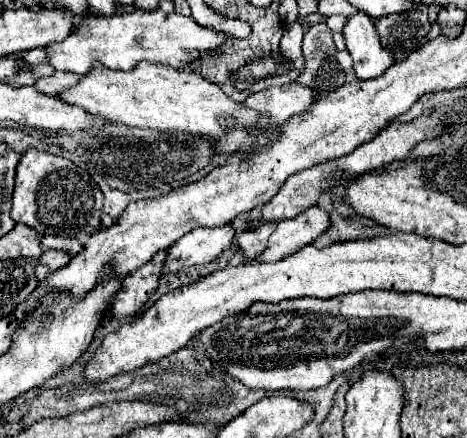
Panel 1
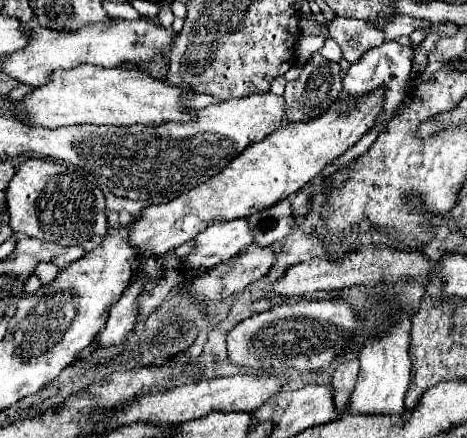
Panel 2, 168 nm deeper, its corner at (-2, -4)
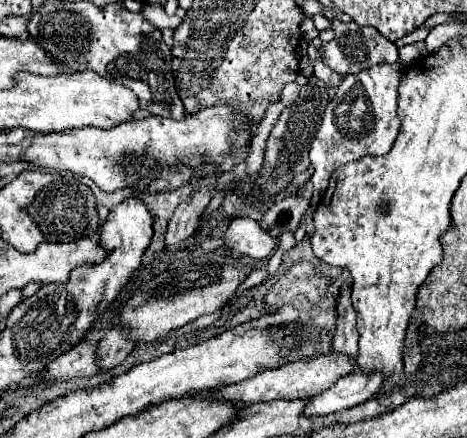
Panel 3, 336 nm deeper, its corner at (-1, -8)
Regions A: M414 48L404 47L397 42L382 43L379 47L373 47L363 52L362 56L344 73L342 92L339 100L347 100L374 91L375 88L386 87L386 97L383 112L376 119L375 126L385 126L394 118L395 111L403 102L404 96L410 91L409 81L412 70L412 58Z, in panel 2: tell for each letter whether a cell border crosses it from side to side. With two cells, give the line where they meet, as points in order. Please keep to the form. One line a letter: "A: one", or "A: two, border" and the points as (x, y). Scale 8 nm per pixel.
A: one

